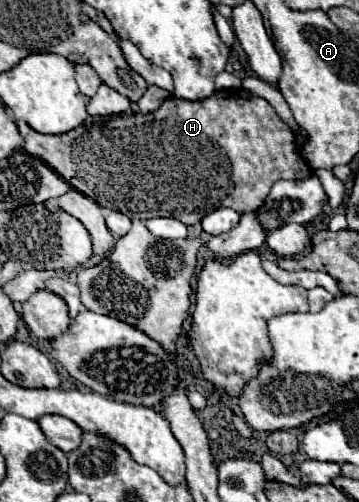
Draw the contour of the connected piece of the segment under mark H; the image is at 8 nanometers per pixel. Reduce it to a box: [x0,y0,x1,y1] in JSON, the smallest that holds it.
[18,94,310,226]

